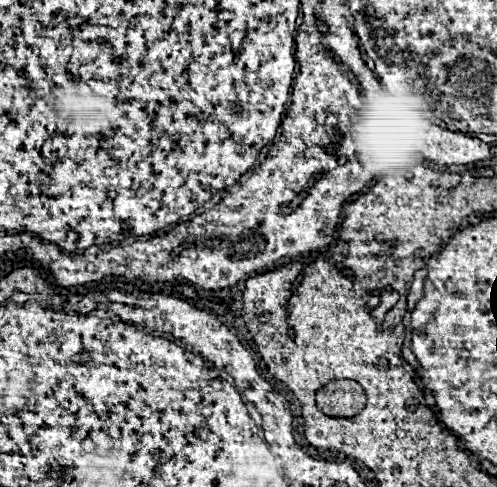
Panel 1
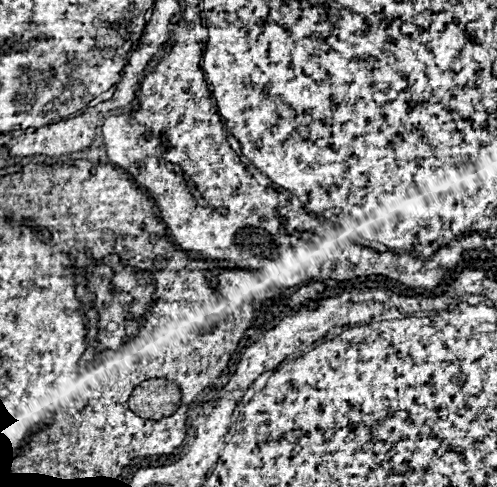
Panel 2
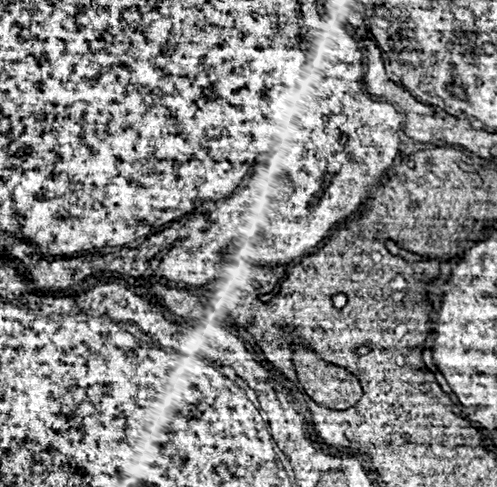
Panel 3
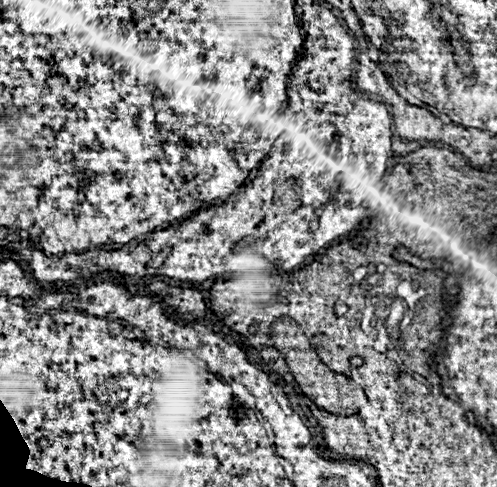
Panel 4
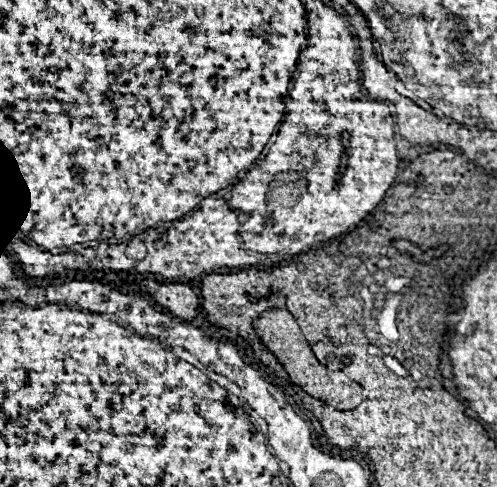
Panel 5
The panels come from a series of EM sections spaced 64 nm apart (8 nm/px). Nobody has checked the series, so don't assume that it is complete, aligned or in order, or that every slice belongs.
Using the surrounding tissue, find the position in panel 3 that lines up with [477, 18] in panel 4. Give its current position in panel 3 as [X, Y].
[484, 16]

